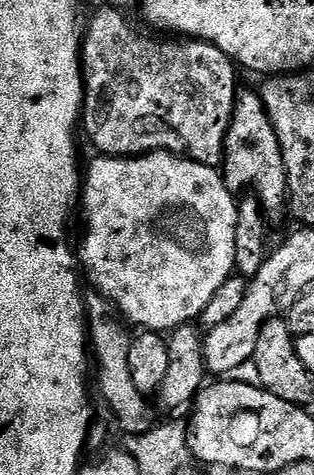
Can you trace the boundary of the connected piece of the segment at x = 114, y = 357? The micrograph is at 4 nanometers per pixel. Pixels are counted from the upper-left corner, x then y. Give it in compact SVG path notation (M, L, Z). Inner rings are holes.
M98 291L88 292L85 297L87 306L87 331L89 349L93 354L93 365L99 368L99 389L107 400L109 408L115 412L115 421L123 428L124 434L133 436L149 432L153 426L151 409L147 406L148 398L137 391L129 371L129 347L133 336L128 322L124 320L119 308L109 298ZM128 329L128 330L127 330Z

